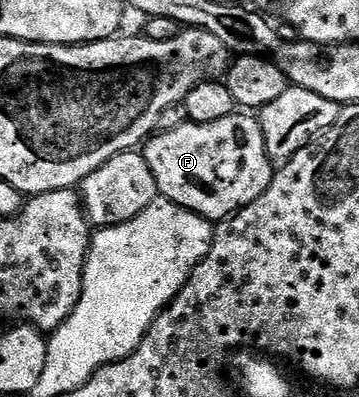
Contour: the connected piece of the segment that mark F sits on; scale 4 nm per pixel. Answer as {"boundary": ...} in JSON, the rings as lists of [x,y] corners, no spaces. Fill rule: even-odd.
{"boundary":[[[235,115],[216,119],[216,123],[187,123],[175,129],[163,129],[155,132],[145,142],[144,156],[148,167],[152,167],[152,175],[158,184],[158,192],[163,198],[193,213],[199,213],[211,223],[224,221],[233,217],[248,203],[260,199],[264,191],[272,183],[276,166],[270,159],[264,141],[264,131],[260,127],[257,116]]]}

